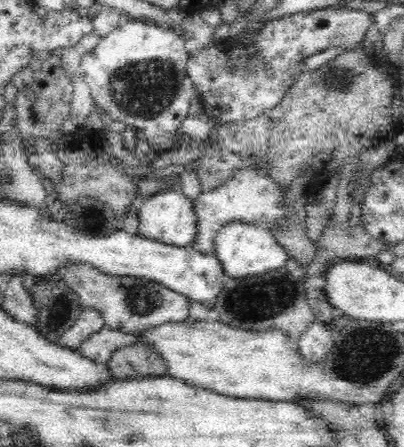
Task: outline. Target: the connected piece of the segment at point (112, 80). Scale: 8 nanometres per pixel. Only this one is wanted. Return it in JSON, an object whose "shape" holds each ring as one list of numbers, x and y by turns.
{"shape":[[129,18,100,37,98,45,81,56,80,65,76,70,76,74,89,85,97,112,111,120,119,120,133,130,139,130,149,141,154,154,173,148,177,130,189,117,188,112,196,95,194,82,186,71,190,55,185,49,185,41,177,27,174,28,170,24]]}

